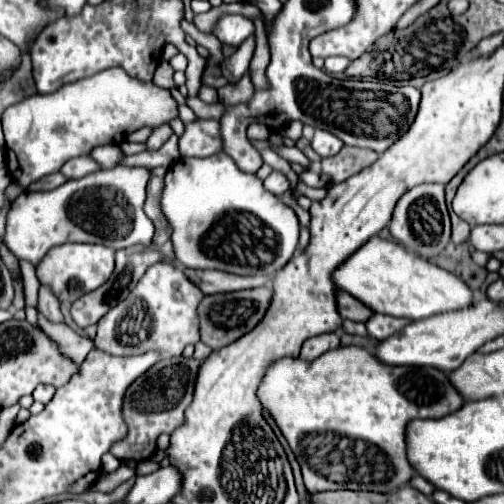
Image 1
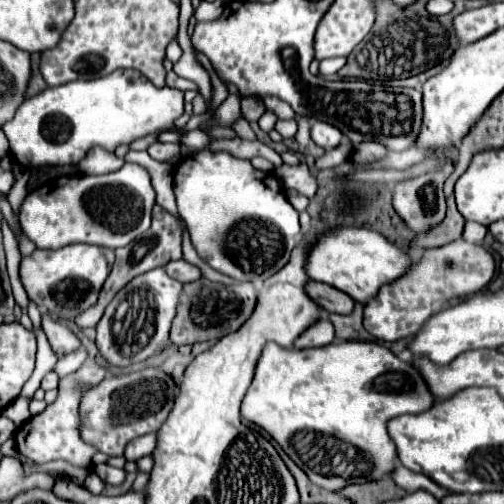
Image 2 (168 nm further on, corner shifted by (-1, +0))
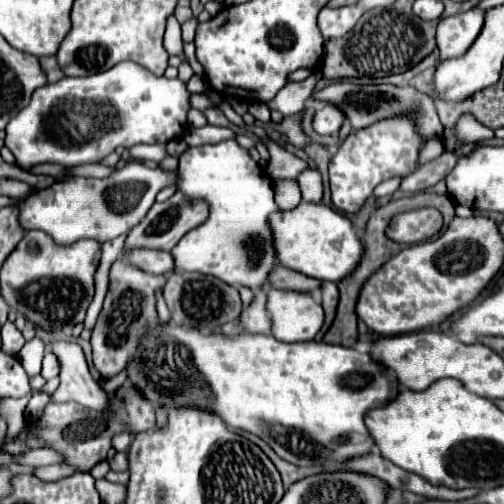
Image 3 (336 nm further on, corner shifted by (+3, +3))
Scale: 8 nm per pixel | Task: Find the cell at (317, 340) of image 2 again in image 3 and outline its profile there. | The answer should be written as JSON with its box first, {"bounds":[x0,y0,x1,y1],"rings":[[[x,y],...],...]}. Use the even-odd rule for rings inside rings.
{"bounds":[267,288,323,342],"rings":[[[271,288],[267,292],[271,334],[281,342],[313,340],[323,326],[323,308],[313,294]]]}

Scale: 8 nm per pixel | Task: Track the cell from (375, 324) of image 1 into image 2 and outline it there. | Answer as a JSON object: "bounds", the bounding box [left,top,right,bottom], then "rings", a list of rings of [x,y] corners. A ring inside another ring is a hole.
{"bounds":[363,239,495,341],"rings":[[[459,239],[437,249],[427,249],[405,277],[379,289],[375,297],[377,305],[365,305],[363,325],[375,339],[381,341],[397,341],[415,335],[421,325],[431,317],[433,301],[477,293],[491,281],[493,273],[495,261],[491,253],[477,243],[467,243]]]}

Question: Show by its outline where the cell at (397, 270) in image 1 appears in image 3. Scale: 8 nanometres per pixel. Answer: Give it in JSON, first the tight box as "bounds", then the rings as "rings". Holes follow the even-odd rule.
{"bounds":[271,202,363,280],"rings":[[[301,202],[293,210],[271,214],[271,234],[275,234],[275,258],[279,258],[279,264],[317,280],[343,280],[363,256],[361,238],[353,232],[349,218],[325,204]]]}

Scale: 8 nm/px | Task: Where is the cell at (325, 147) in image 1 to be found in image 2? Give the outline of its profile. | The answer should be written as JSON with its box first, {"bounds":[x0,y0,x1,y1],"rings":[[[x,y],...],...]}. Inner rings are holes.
{"bounds":[311,121,343,151],"rings":[[[315,121],[313,127],[311,127],[311,139],[313,139],[319,147],[323,147],[325,151],[329,151],[329,149],[335,149],[335,147],[341,145],[343,135],[341,135],[341,131],[335,129],[333,125],[323,123],[323,121]]]}

